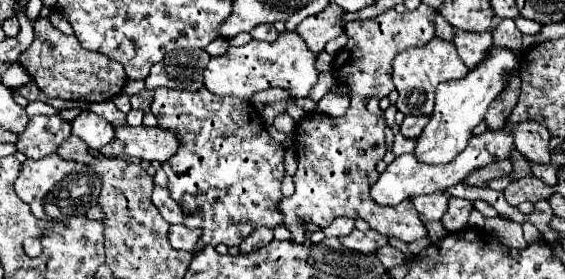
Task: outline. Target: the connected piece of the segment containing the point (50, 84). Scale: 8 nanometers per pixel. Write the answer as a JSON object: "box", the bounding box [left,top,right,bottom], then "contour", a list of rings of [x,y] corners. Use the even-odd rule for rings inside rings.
{"box":[18,17,126,101],"contour":[[[38,17],[34,21],[34,41],[32,45],[20,53],[18,61],[22,67],[26,67],[28,75],[36,81],[36,85],[46,93],[48,97],[58,99],[70,99],[70,101],[108,101],[114,95],[118,95],[126,83],[124,67],[116,61],[110,61],[106,55],[90,53],[78,45],[76,37],[64,35],[60,29],[56,29],[48,17]]]}

